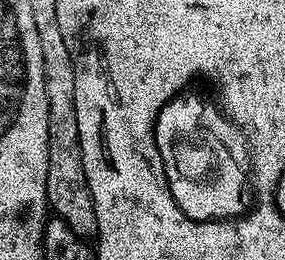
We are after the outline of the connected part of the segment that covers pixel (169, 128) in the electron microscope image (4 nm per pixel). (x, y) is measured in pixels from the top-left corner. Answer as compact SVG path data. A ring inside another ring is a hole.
M182 92L172 98L157 114L157 123L153 126L153 138L157 141L161 153L165 178L169 181L169 191L177 201L177 207L191 220L196 222L232 220L244 215L247 210L245 182L247 186L249 147L245 133L218 103L217 106L213 102L205 103L199 95L189 93Z

